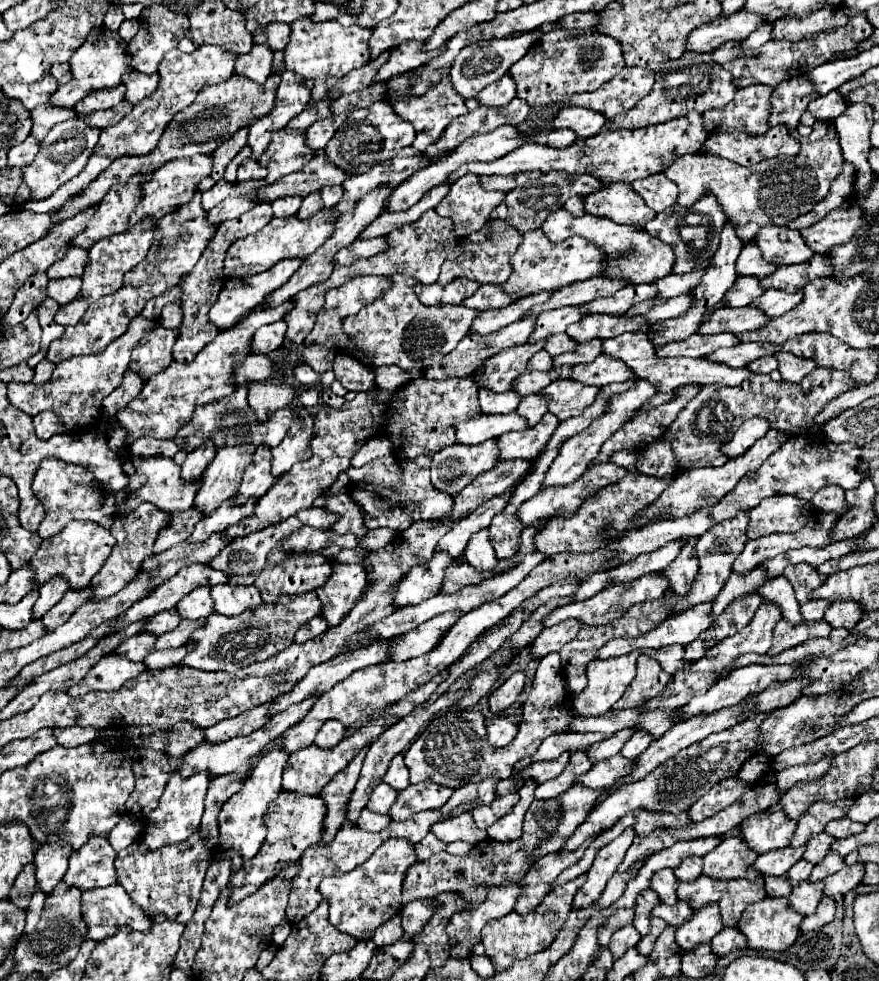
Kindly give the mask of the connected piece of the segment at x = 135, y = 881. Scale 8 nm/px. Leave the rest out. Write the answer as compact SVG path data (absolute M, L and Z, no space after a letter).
M198 832L184 842L170 844L154 852L150 852L142 842L134 842L116 856L118 884L124 884L124 890L132 902L136 902L148 916L164 912L170 920L186 924L196 910L204 874L214 856L215 853L208 848L208 842L200 838Z

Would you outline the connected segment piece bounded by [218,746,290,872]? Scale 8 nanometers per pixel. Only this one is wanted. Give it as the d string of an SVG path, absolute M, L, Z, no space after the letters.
M278 746L272 748L268 754L262 756L262 760L258 762L258 766L254 768L254 772L248 776L244 788L240 792L236 792L224 806L220 812L220 850L228 850L230 858L232 858L232 872L236 872L244 860L250 860L258 848L262 846L262 840L266 836L266 826L262 824L262 816L268 808L268 804L272 800L276 800L278 792L282 790L282 770L286 766L288 760L288 752Z

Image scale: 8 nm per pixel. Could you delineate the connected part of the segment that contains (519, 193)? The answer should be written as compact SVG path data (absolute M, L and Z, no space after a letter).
M548 172L544 174L542 178L536 178L536 180L528 180L522 188L514 188L506 194L506 198L502 200L502 204L498 208L494 208L492 212L492 218L490 220L506 220L510 222L512 228L516 228L520 234L524 232L530 232L530 230L536 230L542 226L542 222L550 216L550 212L556 212L558 208L562 208L562 204L570 198L570 196L586 196L594 190L602 188L602 182L596 180L594 176L590 174L566 174L566 172Z

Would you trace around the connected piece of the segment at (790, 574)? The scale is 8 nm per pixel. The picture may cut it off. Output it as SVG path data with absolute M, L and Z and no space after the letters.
M798 564L798 566L788 566L784 570L784 578L794 586L796 592L796 600L800 604L804 604L808 600L808 594L822 586L822 576L816 572L816 568L812 568L810 564Z

